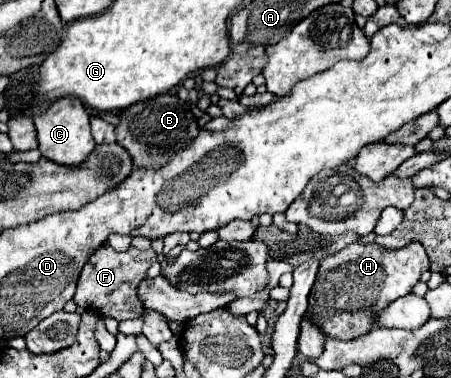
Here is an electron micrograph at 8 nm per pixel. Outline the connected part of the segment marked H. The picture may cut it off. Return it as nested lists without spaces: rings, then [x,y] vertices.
[[[352,243],[320,263],[306,319],[310,319],[326,339],[350,341],[362,337],[378,325],[378,315],[392,301],[412,291],[428,267],[428,255],[420,243],[410,243],[396,251],[388,251],[376,243]]]

